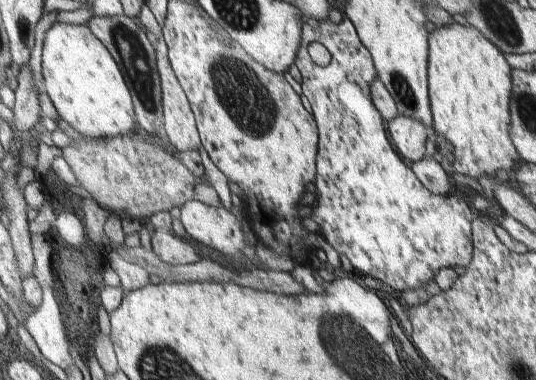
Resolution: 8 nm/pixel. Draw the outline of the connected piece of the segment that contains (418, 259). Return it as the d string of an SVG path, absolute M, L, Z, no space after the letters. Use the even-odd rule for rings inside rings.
M346 16L339 23L332 23L328 19L326 21L318 21L318 19L310 19L310 17L302 17L304 25L302 25L302 47L298 51L298 59L295 65L299 68L302 75L302 93L311 104L311 111L317 119L319 129L319 150L317 155L317 175L315 187L317 192L314 195L314 201L311 206L313 219L319 227L319 234L333 247L339 255L345 255L352 263L354 269L360 271L363 275L379 279L395 291L404 291L407 289L423 288L428 281L436 283L436 273L440 273L442 269L450 269L453 267L468 267L474 259L474 233L473 225L476 215L472 209L468 207L468 203L460 197L453 194L450 197L442 197L442 195L434 195L426 189L426 186L418 179L418 175L414 173L409 163L399 155L394 147L387 131L387 123L382 117L381 111L378 111L374 103L372 95L372 83L378 79L378 69L374 63L374 57L365 43L362 43L357 27L354 22ZM314 42L320 42L327 48L331 55L331 60L327 66L316 65L308 53L308 45Z

